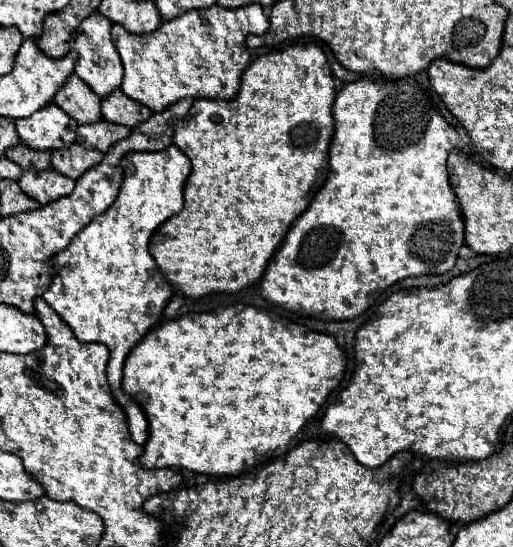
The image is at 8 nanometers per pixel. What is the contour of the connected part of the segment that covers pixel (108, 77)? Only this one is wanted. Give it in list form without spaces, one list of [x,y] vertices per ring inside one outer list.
[[[94,12],[90,14],[78,28],[74,40],[70,42],[70,48],[78,52],[78,62],[76,62],[76,76],[80,80],[84,80],[92,92],[100,98],[106,98],[110,96],[122,82],[122,62],[120,62],[120,56],[116,52],[116,46],[110,38],[110,28],[112,24],[108,24],[108,18],[104,18],[102,14]]]

